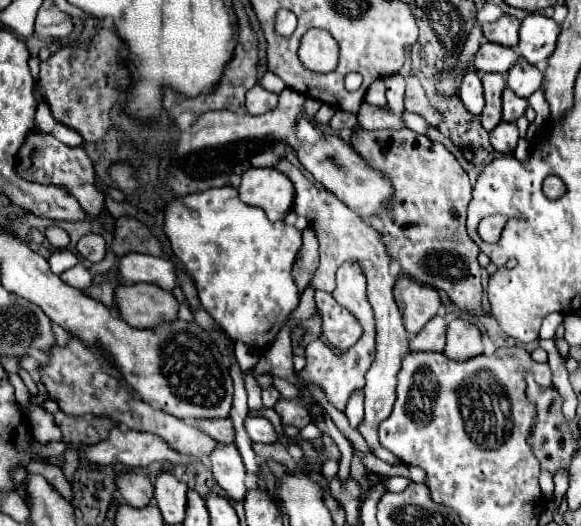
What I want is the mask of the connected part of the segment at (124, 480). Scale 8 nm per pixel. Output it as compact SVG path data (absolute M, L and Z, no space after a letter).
M124 474L116 484L122 498L134 508L144 508L154 498L154 484L144 474Z

